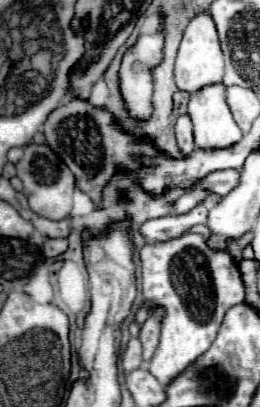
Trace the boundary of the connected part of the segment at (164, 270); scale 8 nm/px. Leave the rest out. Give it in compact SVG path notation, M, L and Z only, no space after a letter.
M184 234L158 246L146 244L140 250L140 260L144 300L154 300L166 308L160 344L148 370L162 386L168 386L216 340L226 310L244 302L244 284L236 262L218 250L210 250L200 234Z

